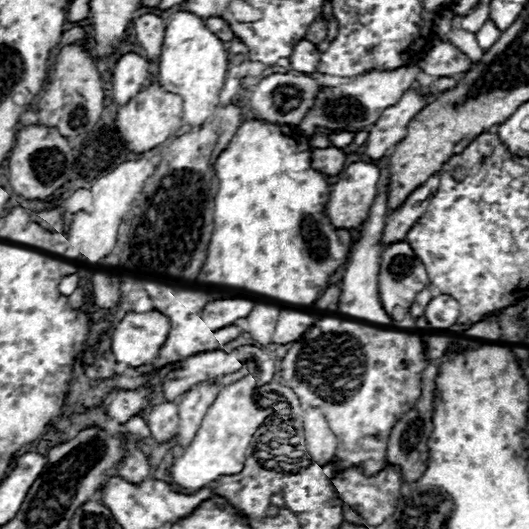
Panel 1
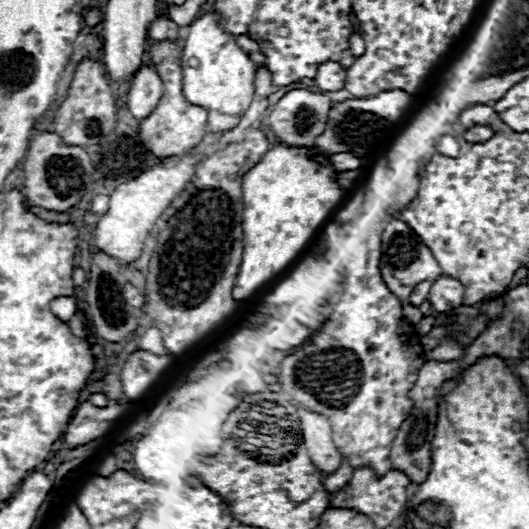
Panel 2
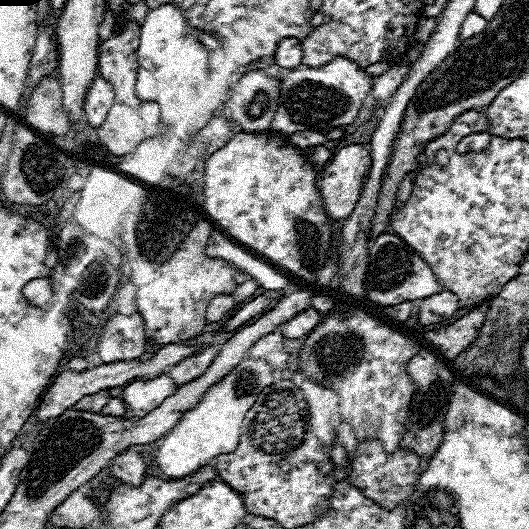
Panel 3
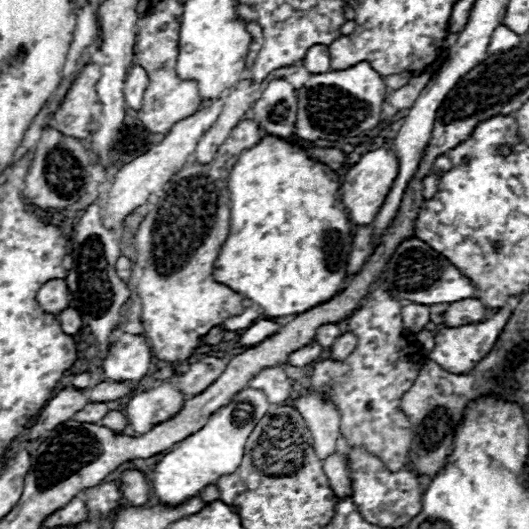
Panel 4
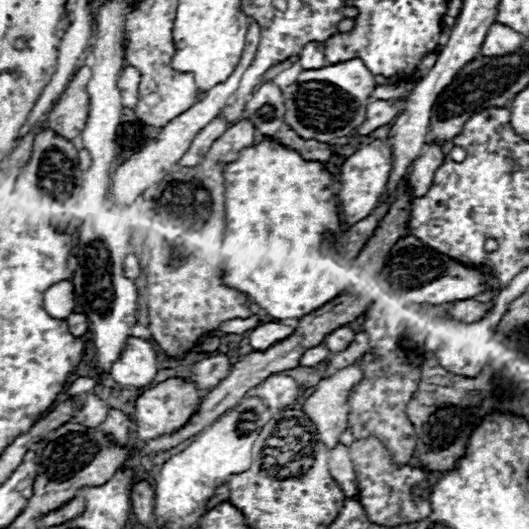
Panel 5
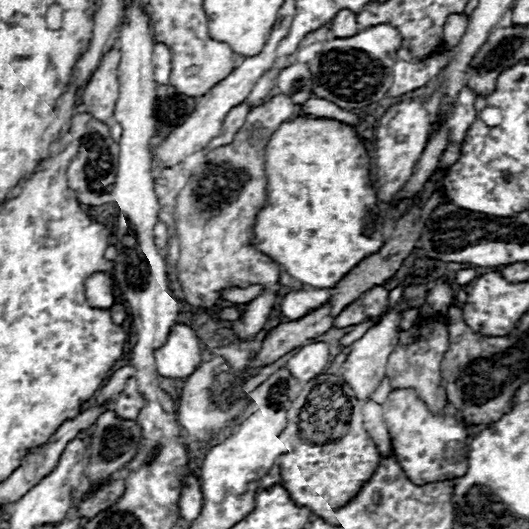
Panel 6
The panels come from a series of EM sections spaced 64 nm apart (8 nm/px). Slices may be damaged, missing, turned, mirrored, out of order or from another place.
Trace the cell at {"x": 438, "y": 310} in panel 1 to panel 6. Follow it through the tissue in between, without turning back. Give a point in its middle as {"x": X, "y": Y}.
{"x": 520, "y": 272}

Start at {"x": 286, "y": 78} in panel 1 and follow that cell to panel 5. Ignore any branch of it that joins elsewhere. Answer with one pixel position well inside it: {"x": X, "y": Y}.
{"x": 266, "y": 110}

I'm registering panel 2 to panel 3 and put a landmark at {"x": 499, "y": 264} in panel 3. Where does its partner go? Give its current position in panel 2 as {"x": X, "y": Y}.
{"x": 509, "y": 256}

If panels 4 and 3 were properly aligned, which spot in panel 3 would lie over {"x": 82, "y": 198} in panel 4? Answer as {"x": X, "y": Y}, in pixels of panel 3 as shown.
{"x": 60, "y": 197}

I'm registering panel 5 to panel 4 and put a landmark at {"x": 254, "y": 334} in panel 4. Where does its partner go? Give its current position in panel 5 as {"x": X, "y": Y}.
{"x": 260, "y": 336}

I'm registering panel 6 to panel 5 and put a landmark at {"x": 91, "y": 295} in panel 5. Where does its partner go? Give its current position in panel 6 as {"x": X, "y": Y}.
{"x": 131, "y": 283}

